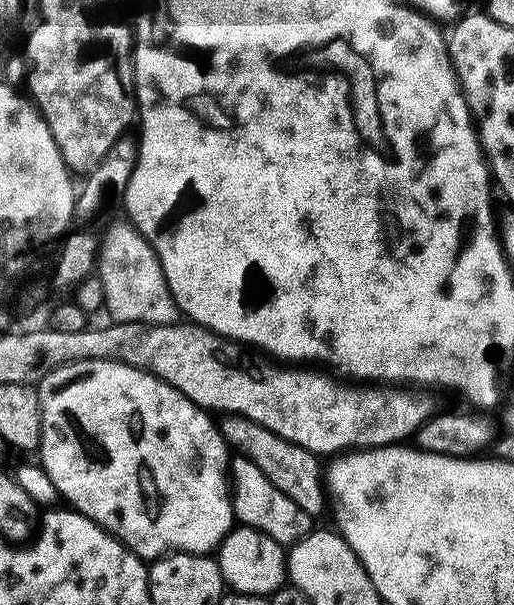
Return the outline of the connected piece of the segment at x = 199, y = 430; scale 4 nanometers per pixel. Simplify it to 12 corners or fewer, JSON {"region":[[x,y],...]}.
{"region":[[146,370],[38,384],[57,495],[155,560],[233,529],[230,450]]}

